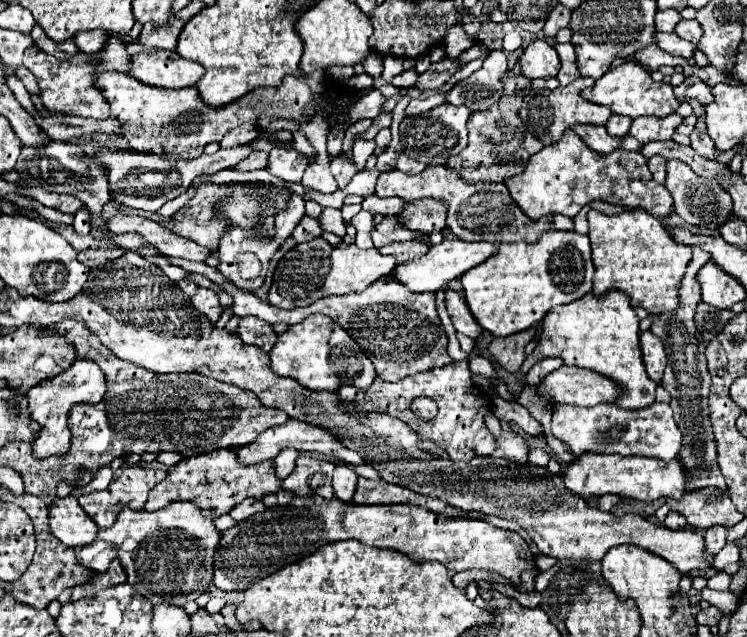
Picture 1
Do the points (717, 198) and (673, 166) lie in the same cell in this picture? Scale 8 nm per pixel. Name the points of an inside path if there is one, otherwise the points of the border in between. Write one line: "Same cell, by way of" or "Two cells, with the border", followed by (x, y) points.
Same cell, by way of (694, 178)

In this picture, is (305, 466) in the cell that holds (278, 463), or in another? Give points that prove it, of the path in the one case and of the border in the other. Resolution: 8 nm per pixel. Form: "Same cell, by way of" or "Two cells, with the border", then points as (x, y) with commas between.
Two cells, with the border (282, 480), (286, 479), (295, 470), (295, 461), (297, 460), (297, 457), (300, 454)

